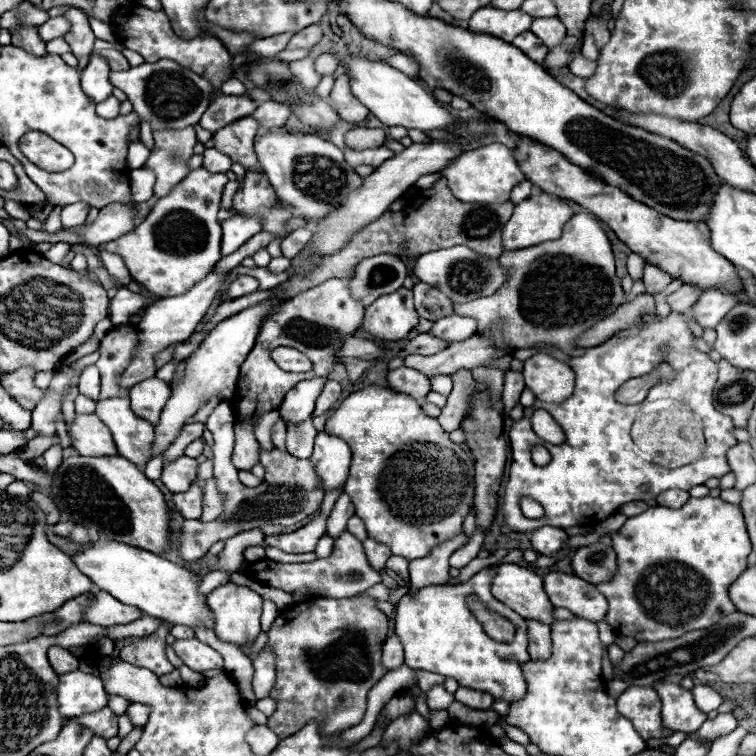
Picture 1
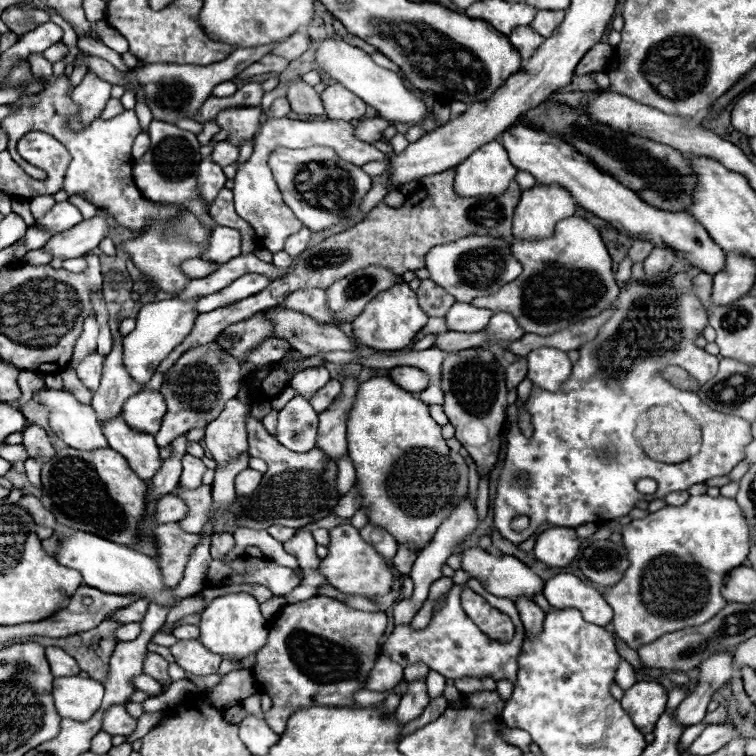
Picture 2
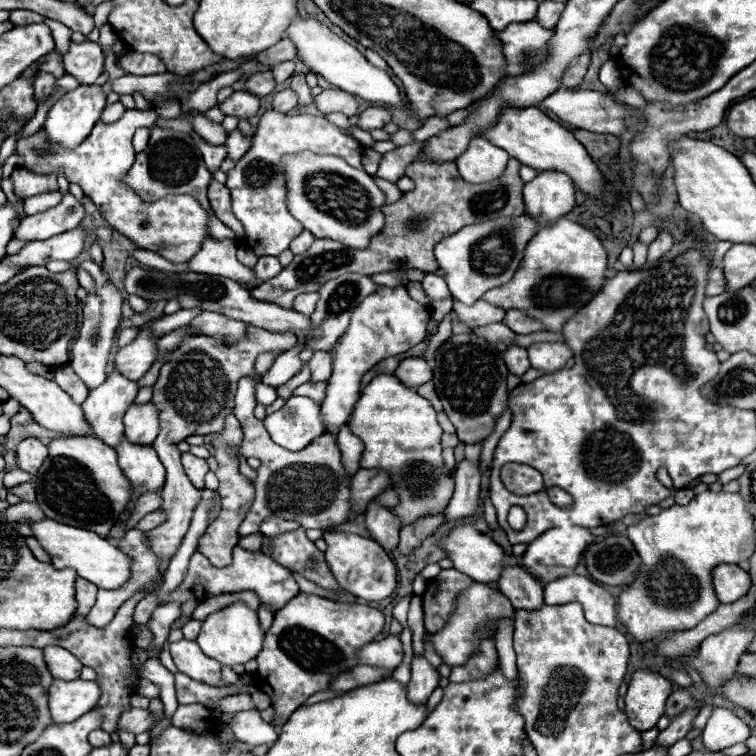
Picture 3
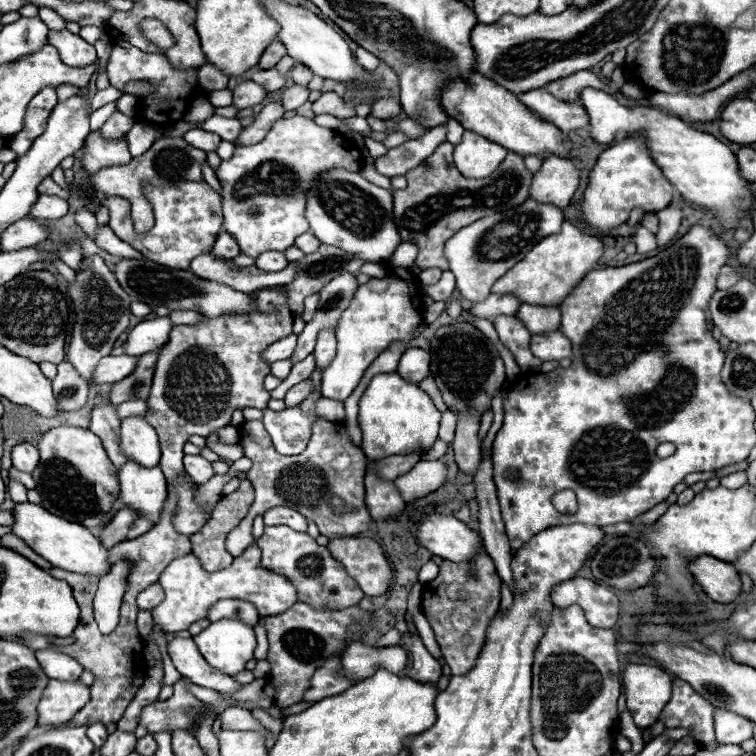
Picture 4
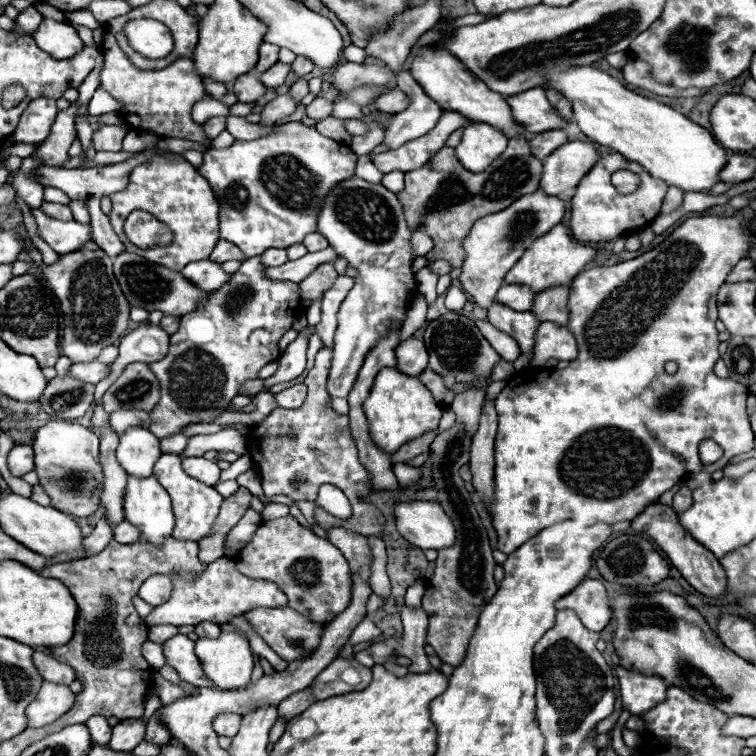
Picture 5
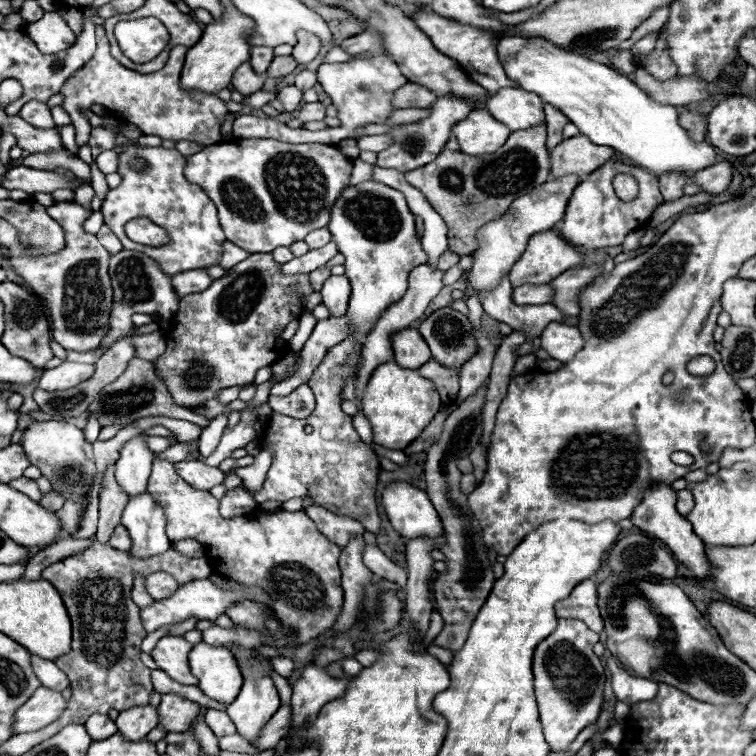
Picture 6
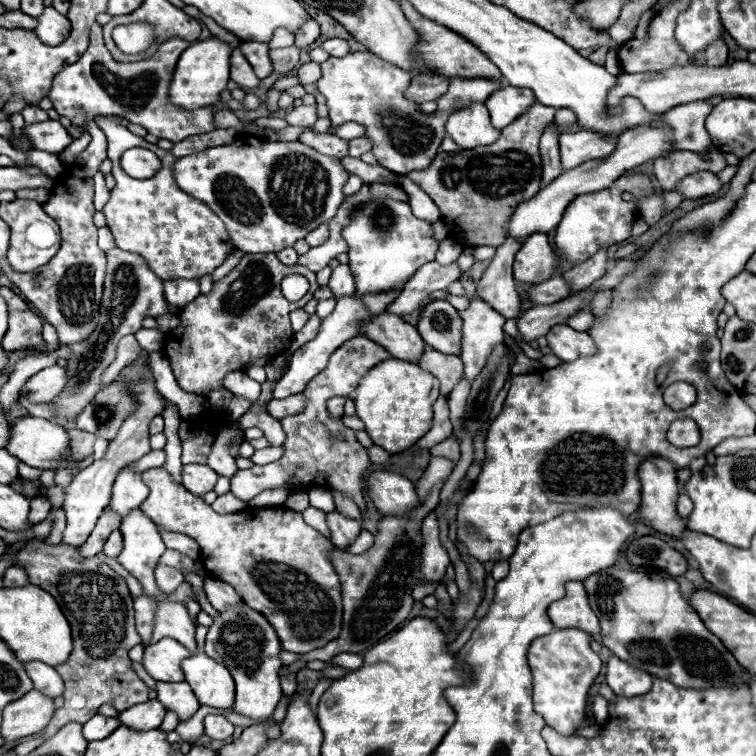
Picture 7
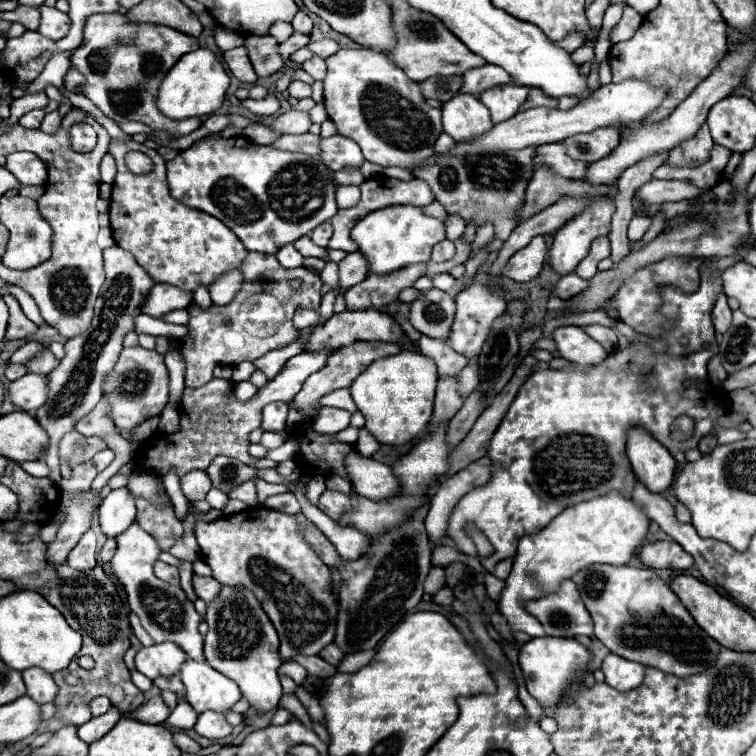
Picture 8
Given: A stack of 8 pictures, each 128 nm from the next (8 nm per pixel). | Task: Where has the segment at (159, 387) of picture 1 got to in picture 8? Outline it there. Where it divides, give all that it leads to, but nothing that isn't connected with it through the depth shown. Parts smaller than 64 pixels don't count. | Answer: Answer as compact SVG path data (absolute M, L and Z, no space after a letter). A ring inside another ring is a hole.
M116 488L112 490L100 504L98 508L98 522L100 530L106 538L116 538L132 522L136 520L136 506L134 506L134 496L130 494L128 488Z

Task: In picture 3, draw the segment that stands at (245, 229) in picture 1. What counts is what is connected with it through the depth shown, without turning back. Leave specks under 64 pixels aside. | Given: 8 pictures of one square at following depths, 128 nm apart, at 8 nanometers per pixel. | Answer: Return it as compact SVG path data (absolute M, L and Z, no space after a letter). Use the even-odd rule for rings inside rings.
M206 238L202 250L188 262L188 266L194 272L232 278L238 284L246 284L250 290L256 288L254 270L236 260L236 246L232 242L216 242L214 238Z

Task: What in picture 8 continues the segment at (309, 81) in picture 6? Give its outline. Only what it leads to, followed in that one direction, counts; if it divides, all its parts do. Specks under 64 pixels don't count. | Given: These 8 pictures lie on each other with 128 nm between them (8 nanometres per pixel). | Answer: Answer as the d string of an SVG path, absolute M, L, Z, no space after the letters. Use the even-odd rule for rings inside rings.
M314 56L312 60L306 60L302 64L302 70L306 70L314 80L322 80L324 74L326 74L326 62L324 62L324 58Z

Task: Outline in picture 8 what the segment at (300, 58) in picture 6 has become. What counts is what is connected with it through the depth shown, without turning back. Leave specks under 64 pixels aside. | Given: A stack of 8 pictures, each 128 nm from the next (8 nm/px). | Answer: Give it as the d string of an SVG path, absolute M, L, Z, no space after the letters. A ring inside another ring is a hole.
M298 10L296 18L292 20L292 26L296 32L302 32L302 34L310 34L312 28L314 28L314 20L304 12L304 10Z

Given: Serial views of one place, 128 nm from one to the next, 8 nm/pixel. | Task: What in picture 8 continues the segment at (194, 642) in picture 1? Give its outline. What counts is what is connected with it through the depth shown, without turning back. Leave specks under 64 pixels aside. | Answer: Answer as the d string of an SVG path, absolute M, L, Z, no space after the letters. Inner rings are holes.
M162 642L162 644L154 644L138 650L134 664L138 672L154 680L158 676L174 676L186 660L188 656L176 644Z

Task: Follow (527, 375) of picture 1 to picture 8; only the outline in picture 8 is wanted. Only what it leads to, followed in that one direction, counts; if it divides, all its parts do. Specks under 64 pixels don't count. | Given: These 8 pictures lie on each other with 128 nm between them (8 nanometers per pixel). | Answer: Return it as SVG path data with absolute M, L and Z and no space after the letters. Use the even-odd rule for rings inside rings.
M562 326L554 330L554 340L562 358L578 364L598 364L606 358L608 350L590 338L582 326Z

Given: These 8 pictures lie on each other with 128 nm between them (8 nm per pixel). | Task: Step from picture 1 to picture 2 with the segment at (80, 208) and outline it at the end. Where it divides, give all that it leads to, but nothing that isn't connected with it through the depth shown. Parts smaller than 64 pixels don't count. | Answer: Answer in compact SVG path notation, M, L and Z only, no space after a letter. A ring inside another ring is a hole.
M68 200L66 202L56 202L52 206L52 210L48 210L48 214L44 214L42 218L34 220L34 228L44 228L50 234L56 232L64 232L70 230L72 226L76 226L78 222L82 222L82 214L76 206L72 206Z

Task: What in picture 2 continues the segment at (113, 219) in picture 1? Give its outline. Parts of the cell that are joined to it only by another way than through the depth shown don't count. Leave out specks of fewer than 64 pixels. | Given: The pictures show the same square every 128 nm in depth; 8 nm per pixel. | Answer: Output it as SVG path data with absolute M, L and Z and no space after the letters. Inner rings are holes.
M94 216L90 220L84 220L76 224L72 230L64 230L60 234L54 234L42 250L52 254L54 258L80 258L92 252L102 238L108 236L108 224L106 216Z

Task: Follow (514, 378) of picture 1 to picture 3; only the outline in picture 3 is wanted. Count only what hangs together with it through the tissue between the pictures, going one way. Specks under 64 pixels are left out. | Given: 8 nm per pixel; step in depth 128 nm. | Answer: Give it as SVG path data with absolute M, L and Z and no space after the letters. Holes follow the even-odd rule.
M510 346L504 352L504 362L508 370L516 376L522 376L526 370L530 370L530 360L528 360L528 350L524 346Z

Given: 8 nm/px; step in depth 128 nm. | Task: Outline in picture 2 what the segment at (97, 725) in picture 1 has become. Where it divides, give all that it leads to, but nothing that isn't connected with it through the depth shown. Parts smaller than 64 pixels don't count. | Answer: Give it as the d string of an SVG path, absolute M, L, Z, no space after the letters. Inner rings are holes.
M112 706L104 712L104 720L102 720L102 730L116 736L130 736L136 730L138 720L134 716L130 716L126 712L124 706Z

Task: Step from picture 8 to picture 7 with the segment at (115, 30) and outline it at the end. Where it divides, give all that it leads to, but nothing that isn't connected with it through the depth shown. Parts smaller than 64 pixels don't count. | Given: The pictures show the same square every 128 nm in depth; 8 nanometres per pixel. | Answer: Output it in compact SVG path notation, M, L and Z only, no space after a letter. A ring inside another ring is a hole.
M94 22L90 28L88 50L80 56L80 62L74 62L72 66L66 66L64 70L60 70L60 74L56 74L56 78L52 80L52 90L48 98L52 100L54 110L60 116L68 116L76 124L92 120L94 114L114 114L134 124L140 124L150 134L158 138L166 138L170 142L180 142L188 136L206 134L214 130L212 116L216 112L216 106L184 112L184 110L178 110L168 100L168 88L170 88L176 62L190 44L192 42L174 36L162 42L158 46L158 52L150 60L118 62L110 56L110 52L104 46L102 26ZM150 94L152 94L152 100L150 100Z

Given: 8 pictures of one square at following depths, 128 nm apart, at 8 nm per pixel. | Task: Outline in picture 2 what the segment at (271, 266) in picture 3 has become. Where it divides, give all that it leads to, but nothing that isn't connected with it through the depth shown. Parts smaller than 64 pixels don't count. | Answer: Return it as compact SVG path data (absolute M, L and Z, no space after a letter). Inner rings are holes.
M244 274L240 276L238 280L234 280L230 286L222 288L220 292L216 294L210 294L210 296L202 296L198 302L196 302L196 312L208 312L208 310L214 310L214 308L220 308L228 302L238 302L242 298L248 298L252 294L258 294L260 290L264 290L272 280L264 274Z

